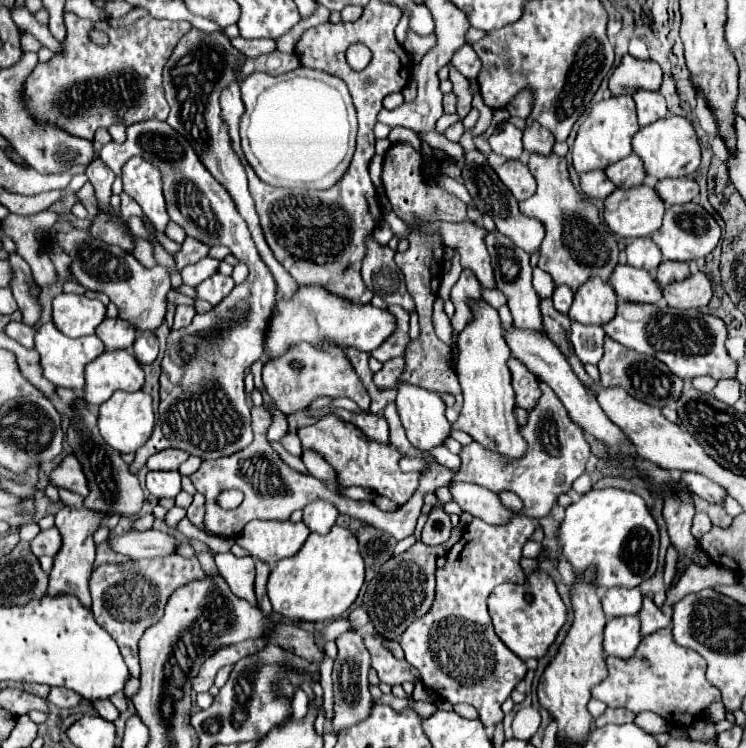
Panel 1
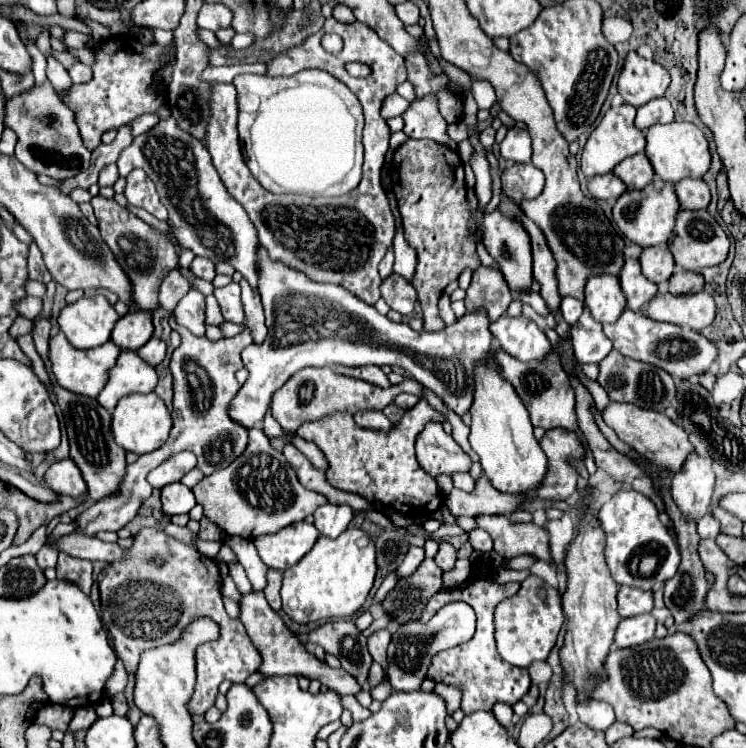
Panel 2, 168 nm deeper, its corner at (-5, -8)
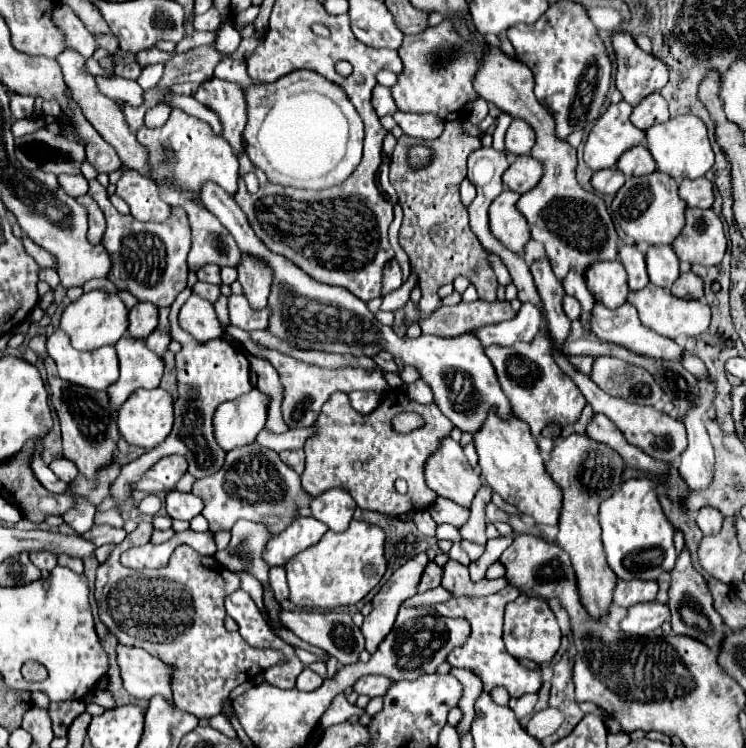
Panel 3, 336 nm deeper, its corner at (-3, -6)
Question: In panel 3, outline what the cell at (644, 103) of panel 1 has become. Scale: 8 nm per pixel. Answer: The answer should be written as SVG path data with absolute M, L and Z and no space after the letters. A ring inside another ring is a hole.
M659 92L649 94L639 106L633 108L633 114L631 114L631 122L641 130L647 130L653 124L661 124L667 120L669 120L667 102L665 98L661 98Z

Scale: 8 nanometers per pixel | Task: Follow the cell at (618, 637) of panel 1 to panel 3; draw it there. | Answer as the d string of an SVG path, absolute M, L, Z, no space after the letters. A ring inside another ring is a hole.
M649 602L649 604L635 604L629 608L629 614L621 620L621 630L627 634L649 634L659 628L669 618L669 608L665 604Z

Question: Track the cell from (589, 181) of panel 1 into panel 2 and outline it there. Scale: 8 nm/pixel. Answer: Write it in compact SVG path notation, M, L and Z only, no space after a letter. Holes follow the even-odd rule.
M613 172L603 174L603 176L593 176L587 180L587 188L589 194L593 198L601 198L601 200L609 200L609 198L619 198L625 192L625 184L621 178L613 176Z

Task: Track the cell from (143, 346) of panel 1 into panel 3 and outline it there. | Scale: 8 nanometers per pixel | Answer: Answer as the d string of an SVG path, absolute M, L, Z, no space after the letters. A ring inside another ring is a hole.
M155 330L145 338L145 344L149 346L149 350L153 350L157 356L163 356L167 352L169 342L171 342L169 332L161 332L161 330Z

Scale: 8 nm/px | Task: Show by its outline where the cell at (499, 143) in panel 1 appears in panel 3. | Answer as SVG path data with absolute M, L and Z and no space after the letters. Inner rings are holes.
M513 120L505 134L505 150L511 154L529 154L535 142L535 132L525 120Z

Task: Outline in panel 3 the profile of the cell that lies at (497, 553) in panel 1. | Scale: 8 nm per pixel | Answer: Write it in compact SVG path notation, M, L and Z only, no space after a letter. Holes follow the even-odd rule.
M505 586L501 592L485 598L451 598L447 602L437 604L435 610L450 618L461 617L471 620L469 640L447 656L447 662L451 664L451 668L467 668L473 674L477 674L483 682L483 692L491 692L495 686L503 686L509 692L509 696L519 698L527 692L537 692L541 688L541 674L539 670L527 670L525 666L521 666L513 656L507 654L503 646L503 640L501 640L503 608L515 598L517 598L517 590L513 590L513 586Z

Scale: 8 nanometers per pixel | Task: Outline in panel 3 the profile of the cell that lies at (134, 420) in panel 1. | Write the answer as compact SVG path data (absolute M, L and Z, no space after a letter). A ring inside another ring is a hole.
M153 388L153 390L135 390L127 402L119 408L119 418L117 418L117 426L121 436L133 444L133 446L141 446L145 450L155 448L157 444L161 444L173 426L173 398L169 392L161 390L161 388Z

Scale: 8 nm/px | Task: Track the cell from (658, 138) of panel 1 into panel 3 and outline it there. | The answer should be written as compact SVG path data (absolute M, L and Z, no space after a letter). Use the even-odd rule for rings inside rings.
M675 116L669 118L665 124L655 124L647 130L647 148L657 162L657 170L669 174L675 180L681 178L699 178L705 176L705 172L713 166L713 150L707 138L707 128L705 124L693 116Z

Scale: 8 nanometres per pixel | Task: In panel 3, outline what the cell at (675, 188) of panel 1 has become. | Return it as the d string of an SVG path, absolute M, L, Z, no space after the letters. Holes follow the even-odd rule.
M701 176L697 180L685 178L679 184L679 196L685 200L687 206L711 208L711 204L713 204L713 186L705 176Z

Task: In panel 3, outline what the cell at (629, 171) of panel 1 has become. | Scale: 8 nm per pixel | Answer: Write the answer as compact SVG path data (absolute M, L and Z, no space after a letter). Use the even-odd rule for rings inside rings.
M635 146L633 150L627 150L619 162L617 168L625 174L625 176L645 176L655 172L655 160L651 158L649 150L645 146Z

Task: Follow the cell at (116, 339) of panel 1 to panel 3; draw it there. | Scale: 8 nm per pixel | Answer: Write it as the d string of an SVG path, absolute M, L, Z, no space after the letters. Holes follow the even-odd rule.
M137 302L129 310L129 336L143 340L157 328L157 306L149 302Z

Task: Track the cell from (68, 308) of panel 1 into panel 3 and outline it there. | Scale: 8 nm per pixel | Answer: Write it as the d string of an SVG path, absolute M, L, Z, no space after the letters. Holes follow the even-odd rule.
M93 290L87 294L81 294L75 302L71 302L63 314L61 314L61 324L59 328L67 332L71 338L73 348L77 350L95 350L107 344L115 344L125 332L127 332L127 308L119 300L117 294L107 294L103 290Z

